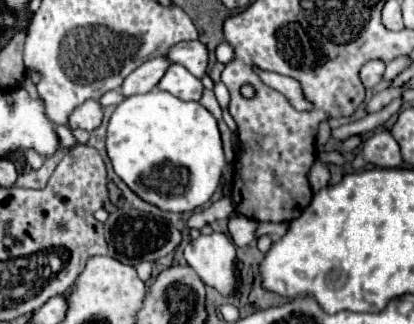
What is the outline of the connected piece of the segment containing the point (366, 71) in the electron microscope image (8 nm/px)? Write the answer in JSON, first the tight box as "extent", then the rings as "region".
{"extent":[360,61,384,89],"region":[[[368,61],[360,69],[360,81],[366,89],[372,89],[384,77],[384,61]]]}

